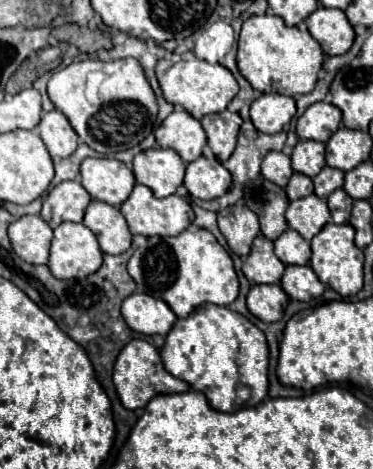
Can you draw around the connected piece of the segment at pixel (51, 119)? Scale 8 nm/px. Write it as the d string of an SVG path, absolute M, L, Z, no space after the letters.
M58 109L44 113L38 125L38 135L48 147L52 157L68 157L78 147L78 135L72 129L70 121Z

